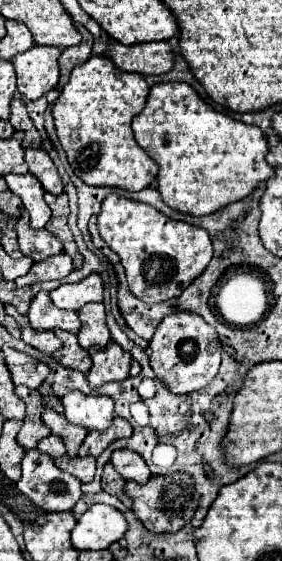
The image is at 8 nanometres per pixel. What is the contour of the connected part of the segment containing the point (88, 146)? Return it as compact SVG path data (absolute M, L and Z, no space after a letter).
M91 55L87 63L71 71L69 81L53 105L53 119L73 173L87 185L139 191L155 179L157 163L139 149L131 131L131 119L143 111L147 93L149 85L139 73L117 69L107 55Z

